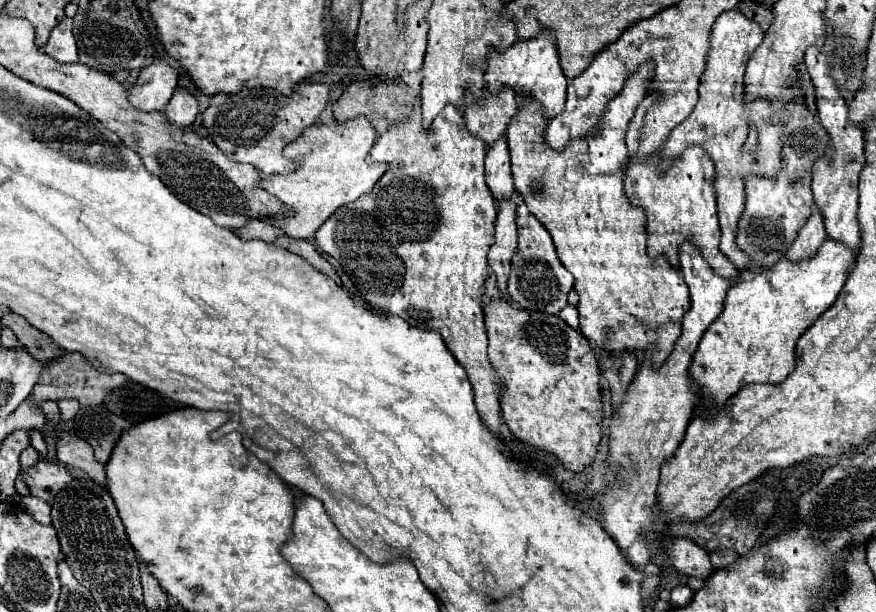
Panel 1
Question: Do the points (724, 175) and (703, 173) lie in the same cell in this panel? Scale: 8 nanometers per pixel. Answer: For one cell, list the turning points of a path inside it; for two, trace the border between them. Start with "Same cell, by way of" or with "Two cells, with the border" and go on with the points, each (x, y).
Two cells, with the border (699, 146), (711, 158), (711, 161), (713, 162), (715, 168), (715, 180), (713, 185), (716, 189), (716, 202)

